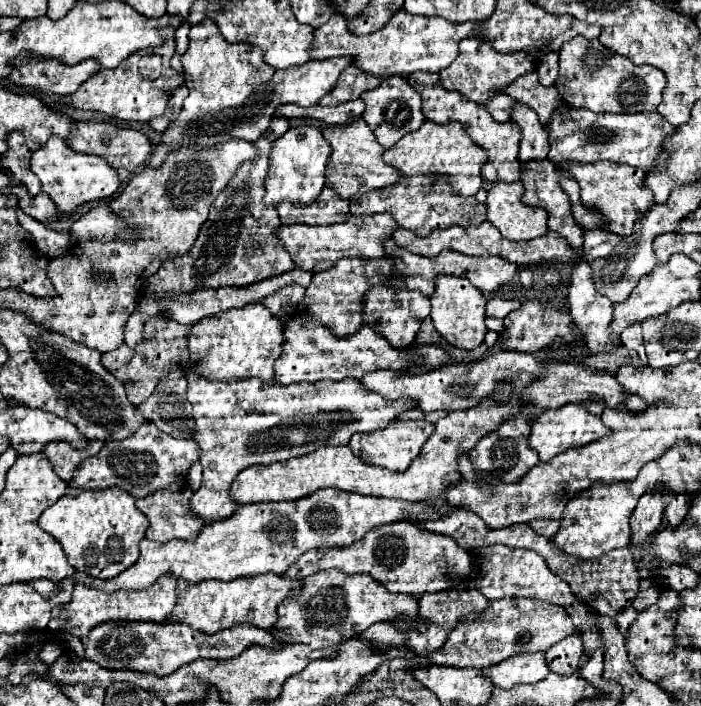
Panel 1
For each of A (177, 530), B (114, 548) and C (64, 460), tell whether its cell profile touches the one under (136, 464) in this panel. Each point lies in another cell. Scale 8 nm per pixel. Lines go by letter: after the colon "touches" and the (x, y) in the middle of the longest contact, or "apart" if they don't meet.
A: touches (161, 488)
B: touches (105, 487)
C: touches (87, 458)

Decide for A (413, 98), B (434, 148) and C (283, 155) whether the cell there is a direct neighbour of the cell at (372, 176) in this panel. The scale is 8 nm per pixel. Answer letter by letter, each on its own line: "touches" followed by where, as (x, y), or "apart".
A: touches (373, 132)
B: touches (391, 165)
C: touches (329, 156)

